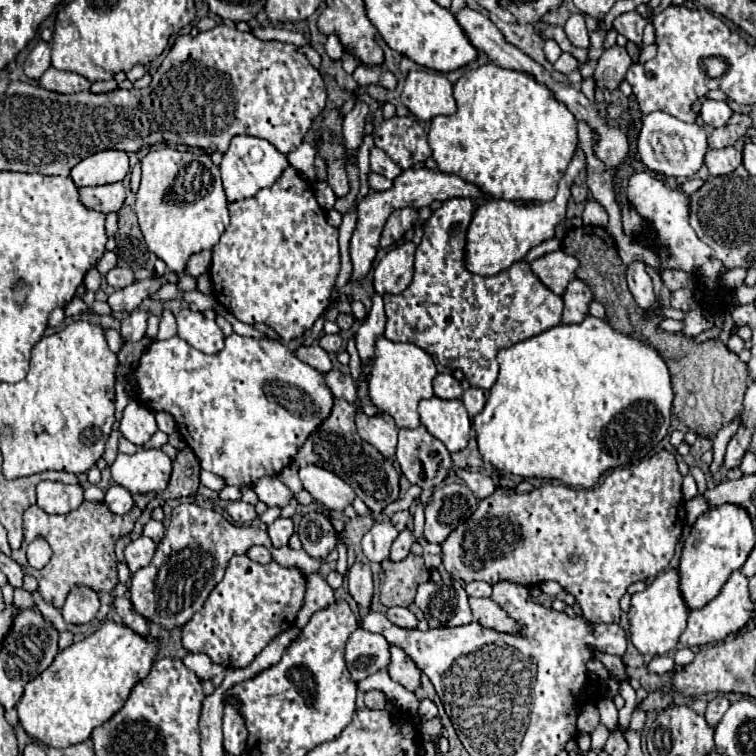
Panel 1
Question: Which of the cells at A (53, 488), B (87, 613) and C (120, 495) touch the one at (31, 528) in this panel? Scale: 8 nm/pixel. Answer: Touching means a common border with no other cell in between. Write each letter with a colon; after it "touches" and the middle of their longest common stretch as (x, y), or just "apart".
A: touches (59, 513)
B: touches (78, 585)
C: touches (116, 513)

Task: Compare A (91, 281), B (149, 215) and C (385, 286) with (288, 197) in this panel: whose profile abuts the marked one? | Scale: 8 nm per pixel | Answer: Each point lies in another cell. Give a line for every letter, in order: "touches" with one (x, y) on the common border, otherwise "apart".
A: apart
B: touches (225, 228)
C: apart

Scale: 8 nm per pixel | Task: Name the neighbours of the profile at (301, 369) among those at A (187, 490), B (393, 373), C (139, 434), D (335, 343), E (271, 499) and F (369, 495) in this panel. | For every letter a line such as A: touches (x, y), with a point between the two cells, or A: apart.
A: touches (196, 456)
B: apart
C: touches (145, 403)
D: apart
E: touches (262, 477)
F: touches (314, 429)

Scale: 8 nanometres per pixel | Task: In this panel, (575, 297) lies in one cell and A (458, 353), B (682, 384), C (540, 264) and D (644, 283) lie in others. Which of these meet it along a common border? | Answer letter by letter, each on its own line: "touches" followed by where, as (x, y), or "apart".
A: touches (562, 308)
B: touches (586, 284)
C: touches (566, 285)
D: apart

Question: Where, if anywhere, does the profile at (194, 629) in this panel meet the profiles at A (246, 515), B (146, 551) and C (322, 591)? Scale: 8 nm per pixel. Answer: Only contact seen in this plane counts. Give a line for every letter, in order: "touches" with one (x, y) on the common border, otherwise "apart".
A: apart
B: apart
C: touches (303, 600)

